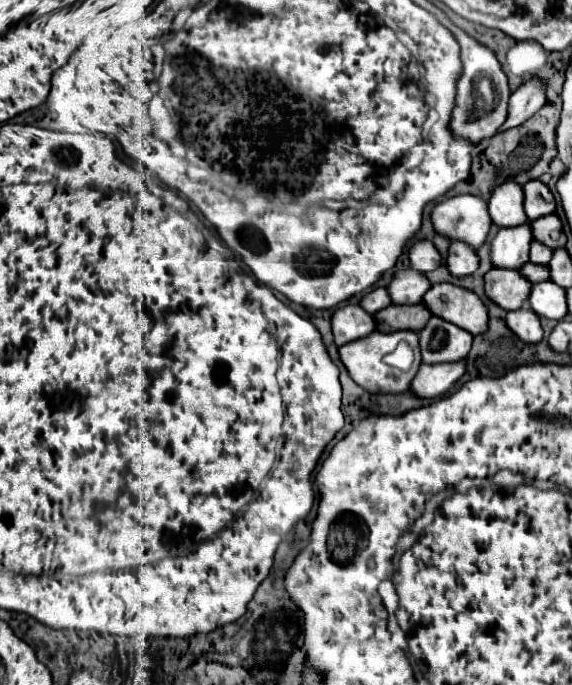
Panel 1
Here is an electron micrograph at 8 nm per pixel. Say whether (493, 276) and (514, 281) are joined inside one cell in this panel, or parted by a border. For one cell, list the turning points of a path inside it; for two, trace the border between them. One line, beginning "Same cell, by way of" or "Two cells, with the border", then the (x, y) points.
Same cell, by way of (504, 277)

